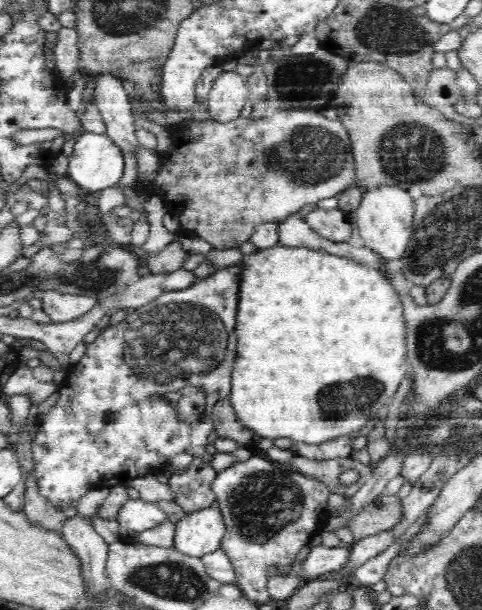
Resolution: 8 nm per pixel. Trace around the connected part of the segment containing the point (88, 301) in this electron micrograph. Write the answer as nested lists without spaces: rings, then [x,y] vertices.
[[[56,290],[45,292],[42,297],[42,310],[54,323],[75,320],[85,313],[91,312],[98,305],[93,296],[73,296]]]

